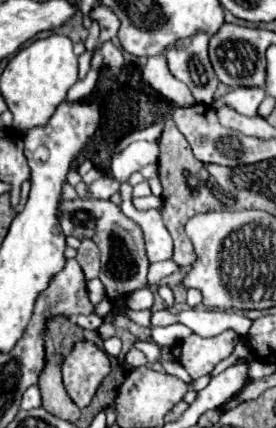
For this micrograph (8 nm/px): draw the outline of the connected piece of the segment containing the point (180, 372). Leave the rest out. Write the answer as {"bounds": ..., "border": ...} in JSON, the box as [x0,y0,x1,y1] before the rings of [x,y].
{"bounds":[162,359,192,381],"border":[[[162,359],[162,369],[164,369],[168,375],[176,375],[176,377],[182,379],[182,381],[192,381],[190,375],[178,365],[178,361],[166,361],[166,359]]]}

